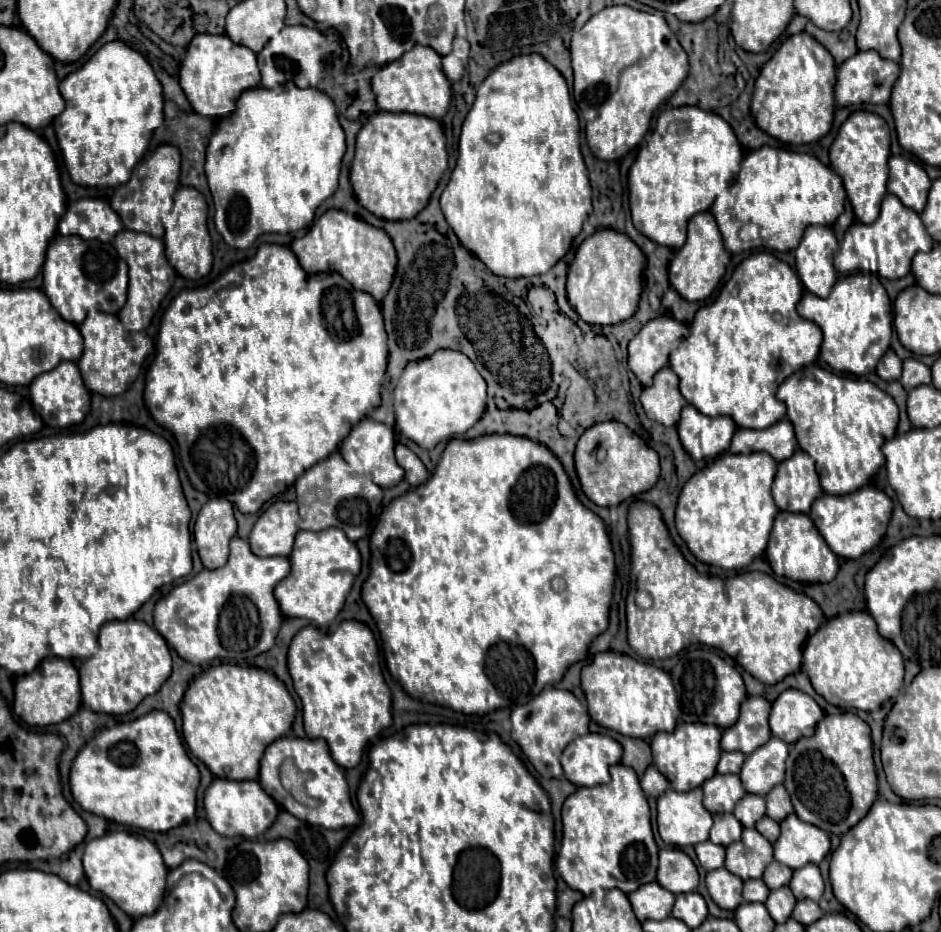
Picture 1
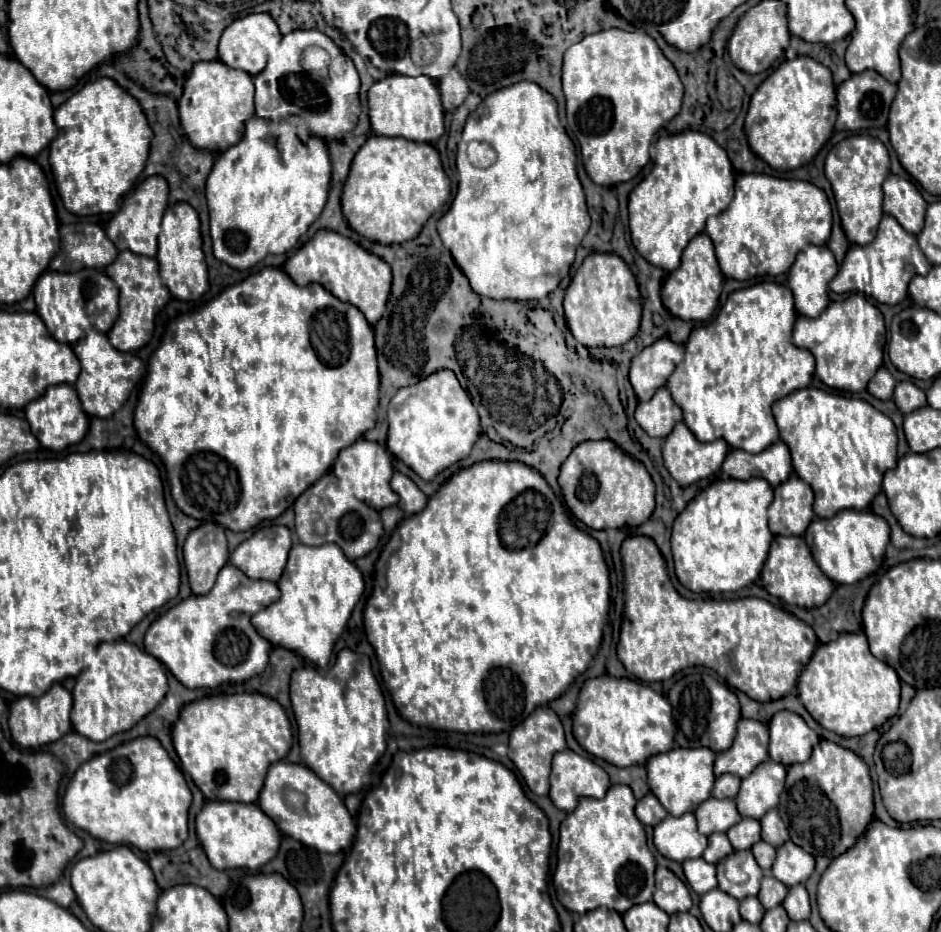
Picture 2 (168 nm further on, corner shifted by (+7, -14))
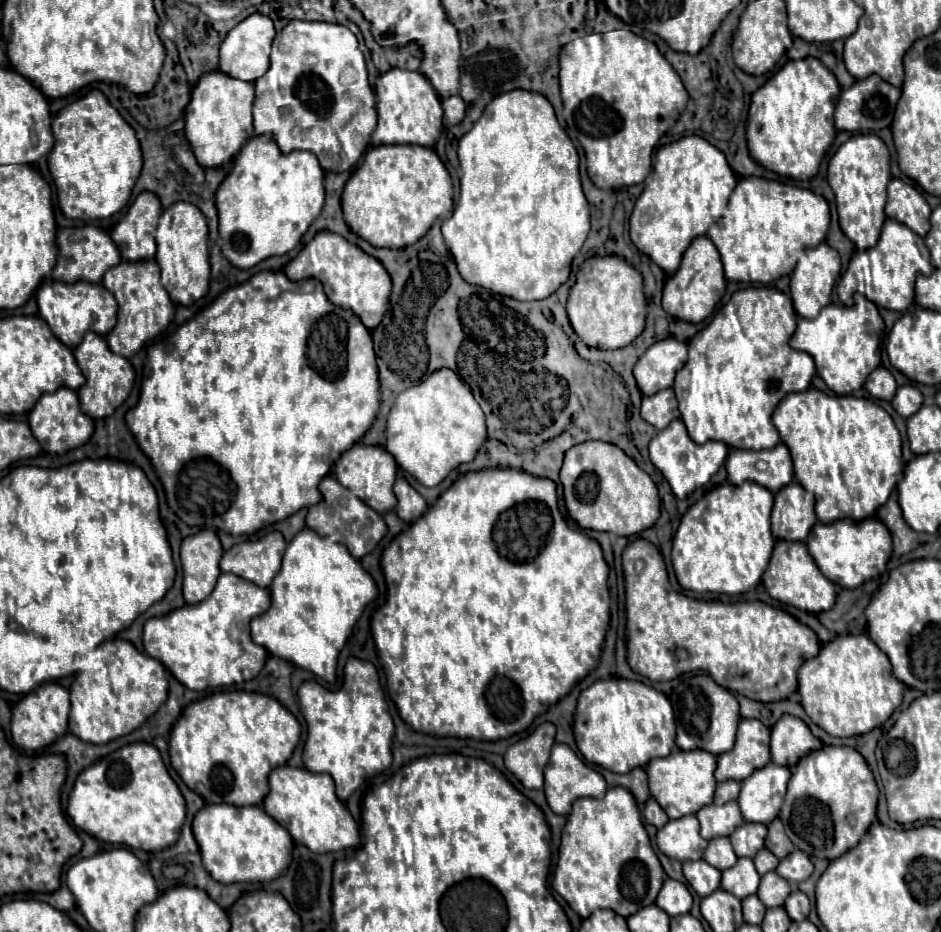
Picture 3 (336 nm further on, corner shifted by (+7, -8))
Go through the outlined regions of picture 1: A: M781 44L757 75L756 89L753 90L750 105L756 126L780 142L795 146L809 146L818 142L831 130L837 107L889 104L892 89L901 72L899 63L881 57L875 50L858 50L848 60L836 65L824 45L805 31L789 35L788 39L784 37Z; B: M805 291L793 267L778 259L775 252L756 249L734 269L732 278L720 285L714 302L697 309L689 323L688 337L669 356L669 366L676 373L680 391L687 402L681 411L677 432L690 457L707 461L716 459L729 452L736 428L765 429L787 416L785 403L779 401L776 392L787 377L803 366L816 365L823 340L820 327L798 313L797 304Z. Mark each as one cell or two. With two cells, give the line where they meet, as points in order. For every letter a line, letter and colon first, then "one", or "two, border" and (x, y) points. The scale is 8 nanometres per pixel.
A: two, border (836, 65), (833, 95), (834, 101), (838, 106)
B: two, border (687, 404), (693, 404), (702, 413), (709, 416), (727, 415), (737, 427)

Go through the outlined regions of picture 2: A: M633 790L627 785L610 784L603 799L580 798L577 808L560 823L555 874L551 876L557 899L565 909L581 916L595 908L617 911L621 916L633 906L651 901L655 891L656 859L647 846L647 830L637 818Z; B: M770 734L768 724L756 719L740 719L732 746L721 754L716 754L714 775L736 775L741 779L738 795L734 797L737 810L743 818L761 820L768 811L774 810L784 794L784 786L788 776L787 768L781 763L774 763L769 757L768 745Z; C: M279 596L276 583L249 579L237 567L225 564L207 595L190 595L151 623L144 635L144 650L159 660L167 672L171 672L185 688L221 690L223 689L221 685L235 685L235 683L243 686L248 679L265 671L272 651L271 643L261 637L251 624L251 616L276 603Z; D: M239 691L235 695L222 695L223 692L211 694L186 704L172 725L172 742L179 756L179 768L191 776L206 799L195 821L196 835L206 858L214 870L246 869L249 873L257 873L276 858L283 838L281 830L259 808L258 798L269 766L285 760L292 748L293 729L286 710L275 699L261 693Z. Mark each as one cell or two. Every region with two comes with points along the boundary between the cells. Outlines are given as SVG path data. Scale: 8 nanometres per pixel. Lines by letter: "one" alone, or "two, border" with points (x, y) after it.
A: one
B: two, border (769, 759), (759, 763), (748, 775), (741, 779)
C: one
D: two, border (206, 802), (209, 800), (226, 800), (256, 803)

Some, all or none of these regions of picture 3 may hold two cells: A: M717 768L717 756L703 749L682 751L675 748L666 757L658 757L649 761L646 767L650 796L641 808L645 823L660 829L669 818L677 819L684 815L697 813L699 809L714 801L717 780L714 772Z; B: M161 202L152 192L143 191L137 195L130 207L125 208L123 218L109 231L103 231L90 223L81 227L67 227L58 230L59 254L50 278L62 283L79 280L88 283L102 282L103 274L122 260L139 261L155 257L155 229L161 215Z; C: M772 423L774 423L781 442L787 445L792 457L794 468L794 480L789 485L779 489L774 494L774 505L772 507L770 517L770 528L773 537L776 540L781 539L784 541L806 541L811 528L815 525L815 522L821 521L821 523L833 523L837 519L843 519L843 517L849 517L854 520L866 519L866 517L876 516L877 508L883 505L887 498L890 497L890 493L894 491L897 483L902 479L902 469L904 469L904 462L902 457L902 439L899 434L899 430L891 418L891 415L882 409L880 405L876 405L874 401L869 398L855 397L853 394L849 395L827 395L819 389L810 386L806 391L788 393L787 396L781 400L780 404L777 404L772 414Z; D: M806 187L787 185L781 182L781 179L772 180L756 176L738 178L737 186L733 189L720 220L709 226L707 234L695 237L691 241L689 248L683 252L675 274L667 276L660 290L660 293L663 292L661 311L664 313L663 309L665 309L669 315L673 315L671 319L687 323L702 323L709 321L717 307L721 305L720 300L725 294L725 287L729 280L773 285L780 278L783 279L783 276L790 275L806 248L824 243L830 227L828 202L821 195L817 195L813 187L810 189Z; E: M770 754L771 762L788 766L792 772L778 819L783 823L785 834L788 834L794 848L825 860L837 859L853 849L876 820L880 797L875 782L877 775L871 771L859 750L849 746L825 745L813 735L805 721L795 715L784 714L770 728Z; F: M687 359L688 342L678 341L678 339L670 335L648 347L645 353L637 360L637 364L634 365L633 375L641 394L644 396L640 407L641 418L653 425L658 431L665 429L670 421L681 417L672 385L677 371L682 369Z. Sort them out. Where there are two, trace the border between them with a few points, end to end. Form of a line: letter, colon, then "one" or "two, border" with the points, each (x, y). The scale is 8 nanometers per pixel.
A: two, border (649, 796), (660, 806), (669, 817)
B: two, border (109, 231), (109, 236), (122, 259)
C: two, border (794, 480), (800, 482), (813, 495), (815, 501), (813, 510), (817, 519)
D: two, border (706, 234), (718, 251), (724, 276), (728, 280)
E: two, border (823, 746), (809, 750), (791, 769)
F: two, border (671, 388), (661, 388), (652, 394), (644, 396)

